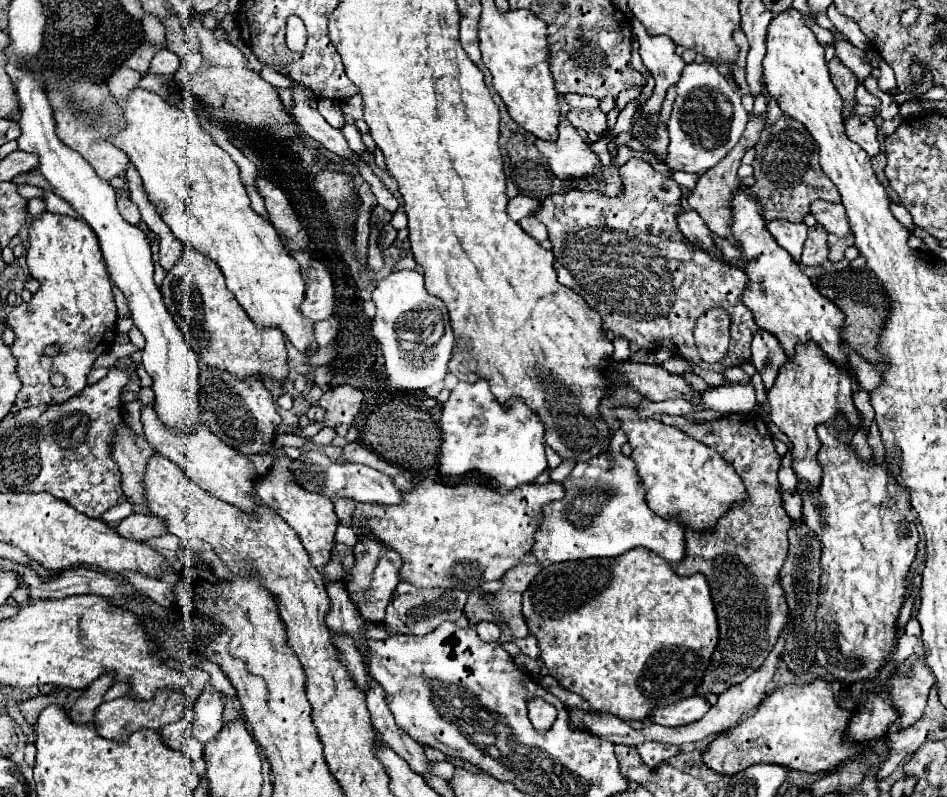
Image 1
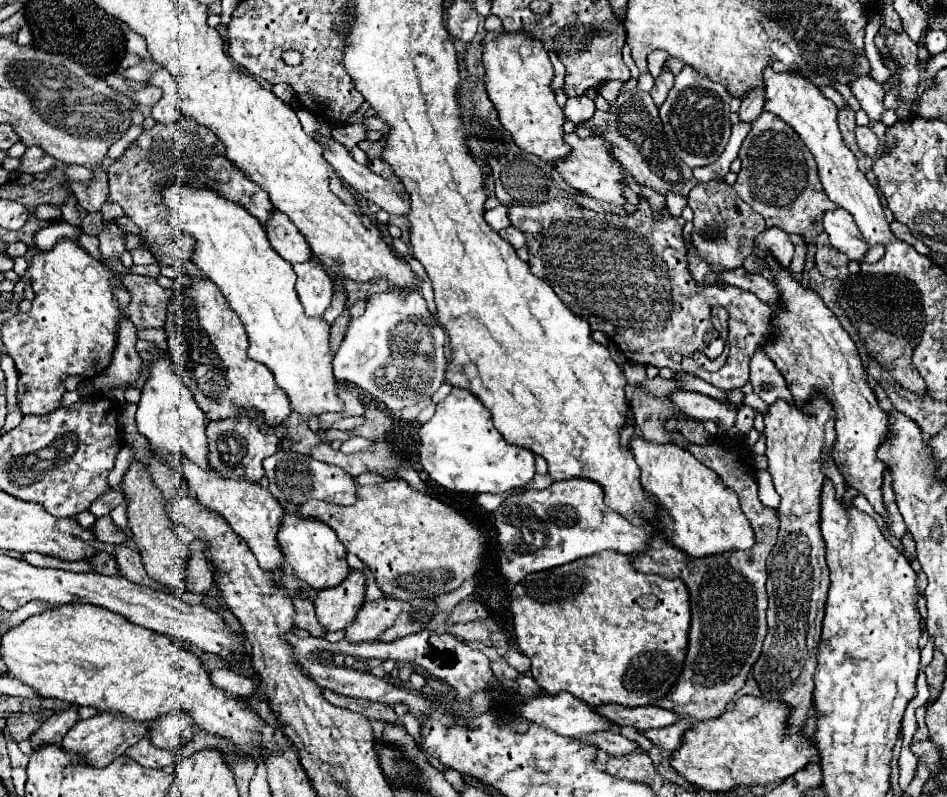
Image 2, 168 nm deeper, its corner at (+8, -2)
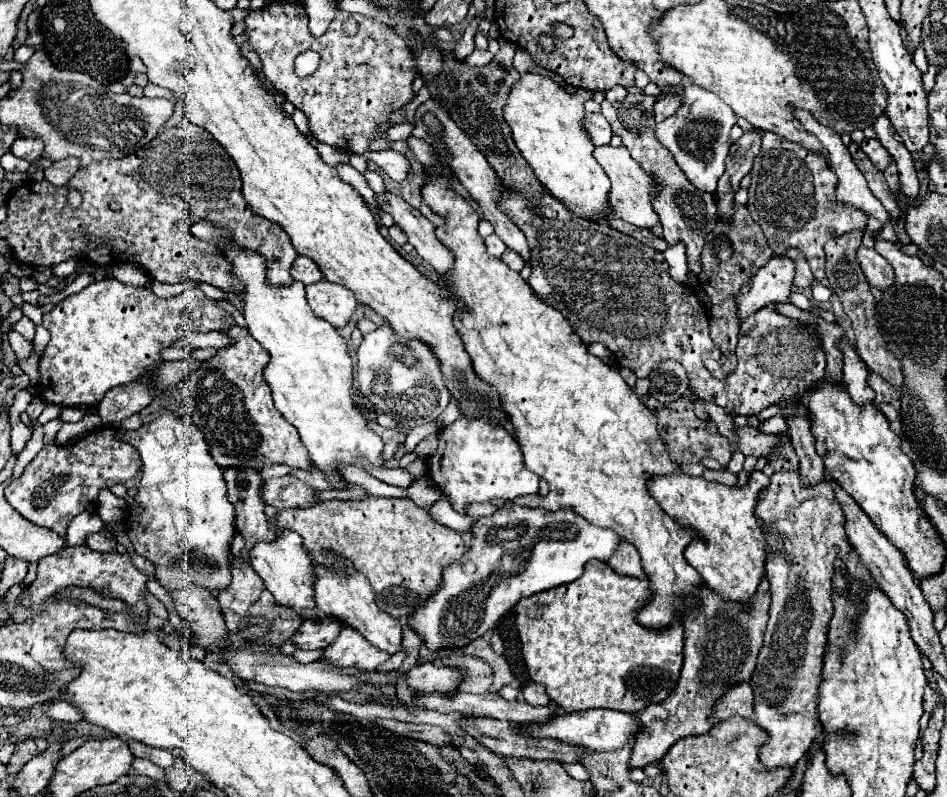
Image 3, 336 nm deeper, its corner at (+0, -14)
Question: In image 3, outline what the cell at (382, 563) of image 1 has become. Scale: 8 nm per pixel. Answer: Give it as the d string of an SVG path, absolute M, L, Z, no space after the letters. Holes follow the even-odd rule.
M322 617L318 623L314 621L304 621L300 625L300 631L296 631L296 637L290 641L298 649L324 649L328 647L340 633L342 625L336 619Z

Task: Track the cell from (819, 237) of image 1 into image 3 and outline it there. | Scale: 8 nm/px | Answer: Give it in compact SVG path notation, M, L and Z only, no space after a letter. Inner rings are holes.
M796 249L784 251L782 255L784 255L784 257L788 257L788 259L792 259L792 261L794 261L794 265L796 265L794 285L796 285L796 287L810 287L810 285L812 285L812 281L814 281L814 275L812 275L812 271L810 271L808 261L804 259L804 255L800 255L800 251L796 251Z

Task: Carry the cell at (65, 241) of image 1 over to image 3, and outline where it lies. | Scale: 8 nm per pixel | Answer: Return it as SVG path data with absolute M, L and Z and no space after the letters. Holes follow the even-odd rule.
M116 279L90 283L84 291L70 295L62 303L58 303L50 313L44 315L42 325L50 331L50 343L40 359L42 379L36 387L38 395L48 403L60 407L96 407L104 395L118 385L134 383L144 375L150 375L152 369L162 365L160 351L172 347L172 343L180 341L188 333L208 333L208 331L228 331L236 325L234 317L220 309L216 301L208 299L200 289L186 289L182 295L160 299L150 289L130 287Z

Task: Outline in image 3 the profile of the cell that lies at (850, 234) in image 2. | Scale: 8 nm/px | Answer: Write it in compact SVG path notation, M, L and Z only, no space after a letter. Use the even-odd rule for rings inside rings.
M860 247L858 259L860 259L860 267L862 267L862 271L864 271L864 275L872 287L884 291L884 289L894 285L892 265L882 255L878 255L874 249Z

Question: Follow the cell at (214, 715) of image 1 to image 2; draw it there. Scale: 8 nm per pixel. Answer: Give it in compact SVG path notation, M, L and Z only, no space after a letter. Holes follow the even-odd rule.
M182 711L168 713L168 715L162 715L152 721L150 739L160 749L176 749L180 745L190 743L192 735L194 735L194 727L196 725L192 723L190 715L186 715Z

